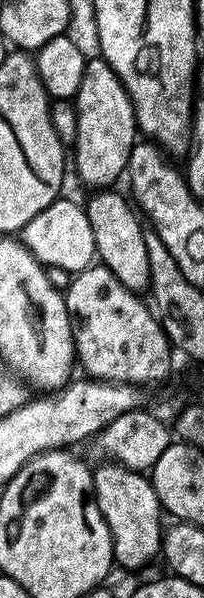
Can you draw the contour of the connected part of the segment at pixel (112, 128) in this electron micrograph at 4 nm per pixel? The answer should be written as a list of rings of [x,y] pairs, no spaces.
[[[99,55],[89,56],[84,63],[82,71],[82,85],[78,87],[74,98],[76,110],[78,111],[78,135],[74,142],[76,149],[76,173],[80,176],[80,181],[84,185],[89,185],[89,190],[106,189],[115,186],[116,180],[125,176],[130,159],[130,151],[135,147],[138,140],[138,130],[136,127],[136,116],[134,107],[130,103],[130,95],[118,79],[114,67],[106,63]]]

